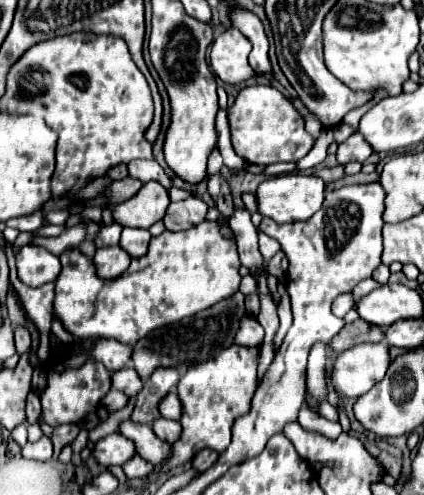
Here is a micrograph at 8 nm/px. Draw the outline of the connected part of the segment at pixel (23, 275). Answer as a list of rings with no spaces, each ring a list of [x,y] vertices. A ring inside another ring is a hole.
[[[23,245],[17,251],[17,273],[19,279],[29,287],[41,287],[49,281],[55,281],[59,271],[59,257],[49,253],[45,247]]]

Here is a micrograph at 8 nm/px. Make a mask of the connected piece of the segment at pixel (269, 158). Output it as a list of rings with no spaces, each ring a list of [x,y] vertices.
[[[263,83],[243,87],[233,107],[227,109],[227,117],[231,125],[231,141],[235,153],[253,165],[299,161],[315,145],[315,139],[305,131],[305,121],[301,113],[289,103],[289,99],[281,91]]]

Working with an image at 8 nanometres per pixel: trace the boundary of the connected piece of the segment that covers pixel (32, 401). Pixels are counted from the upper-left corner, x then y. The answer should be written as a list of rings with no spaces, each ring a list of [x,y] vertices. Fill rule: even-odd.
[[[31,391],[31,393],[27,395],[27,421],[33,425],[33,423],[37,423],[39,415],[41,415],[41,403],[39,403],[39,395],[37,395],[35,391]]]

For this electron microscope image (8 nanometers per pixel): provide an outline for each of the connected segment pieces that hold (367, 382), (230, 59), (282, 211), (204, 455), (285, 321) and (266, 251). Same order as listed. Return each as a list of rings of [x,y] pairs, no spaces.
[[[363,343],[341,353],[333,369],[333,385],[345,397],[361,397],[379,383],[391,363],[389,343]]]
[[[231,27],[231,29],[223,31],[223,33],[213,41],[211,53],[209,53],[209,63],[211,63],[213,73],[215,73],[223,83],[227,83],[227,85],[241,85],[241,83],[245,83],[245,81],[251,79],[251,77],[259,77],[259,75],[255,75],[255,71],[251,69],[251,65],[249,65],[249,61],[247,61],[249,53],[251,53],[251,43],[249,43],[249,39],[247,39],[241,31],[237,31],[235,27]]]
[[[279,175],[269,177],[263,181],[257,189],[257,203],[259,213],[263,217],[271,217],[275,223],[295,223],[295,221],[307,221],[313,213],[317,213],[325,199],[325,181],[317,175]]]
[[[203,449],[203,451],[199,451],[197,455],[195,455],[195,459],[193,459],[193,467],[197,469],[197,471],[207,471],[213,463],[211,463],[211,457],[213,457],[213,463],[217,461],[217,457],[219,457],[219,453],[217,451],[211,451],[211,449]]]
[[[279,281],[279,293],[281,293],[281,307],[279,307],[279,319],[281,319],[281,327],[275,335],[275,347],[279,345],[279,341],[283,339],[283,335],[289,331],[291,327],[291,307],[289,307],[289,295],[285,291],[285,283]]]
[[[259,233],[259,249],[261,249],[261,255],[263,255],[263,259],[271,259],[281,247],[279,247],[279,243],[275,243],[271,237],[267,237],[267,235],[263,235],[263,233]]]

